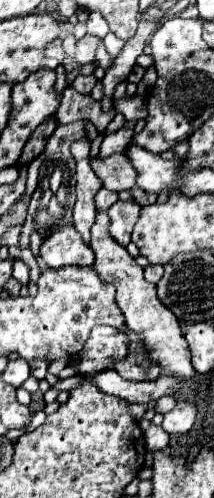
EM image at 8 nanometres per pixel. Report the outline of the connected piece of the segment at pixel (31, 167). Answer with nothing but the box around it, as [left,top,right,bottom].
[23,152,46,207]

